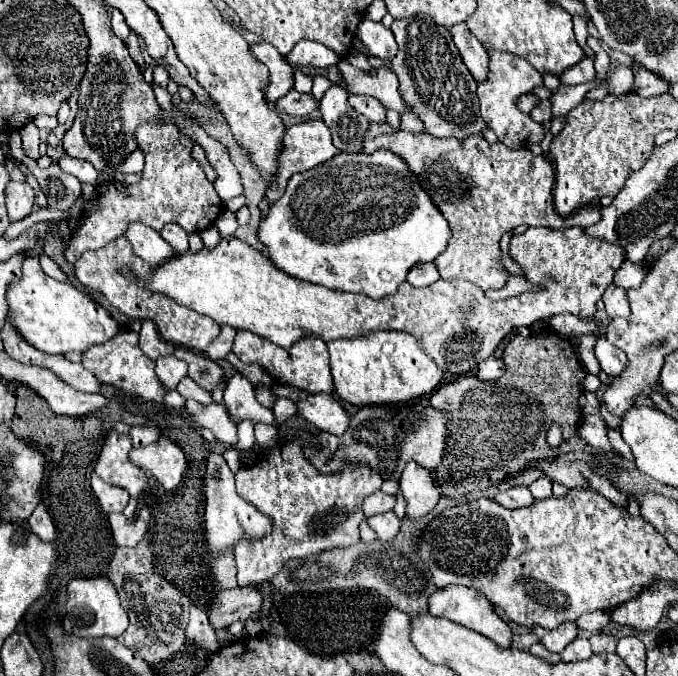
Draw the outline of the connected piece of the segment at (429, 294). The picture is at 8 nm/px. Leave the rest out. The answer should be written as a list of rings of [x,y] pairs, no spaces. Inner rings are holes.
[[[530,227],[526,233],[512,237],[508,255],[522,267],[526,279],[538,285],[538,289],[504,301],[486,299],[482,289],[461,279],[440,279],[420,289],[402,283],[392,297],[382,297],[380,301],[354,293],[320,289],[320,285],[308,285],[308,281],[292,281],[292,277],[280,273],[280,269],[276,269],[260,251],[236,237],[222,239],[216,249],[202,249],[198,253],[186,251],[184,255],[164,261],[152,269],[148,279],[142,279],[142,285],[200,315],[212,317],[218,325],[252,331],[280,347],[290,347],[310,333],[324,341],[332,341],[356,337],[372,329],[408,331],[422,339],[426,353],[440,365],[440,369],[460,375],[494,355],[500,341],[514,327],[530,327],[534,321],[560,313],[572,313],[582,319],[594,317],[596,301],[606,287],[612,285],[614,273],[624,263],[624,249],[620,245],[608,245],[598,237],[588,237],[580,227],[560,231]]]

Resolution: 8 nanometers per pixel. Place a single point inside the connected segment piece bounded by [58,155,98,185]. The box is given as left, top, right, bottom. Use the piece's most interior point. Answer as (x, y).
(83, 170)

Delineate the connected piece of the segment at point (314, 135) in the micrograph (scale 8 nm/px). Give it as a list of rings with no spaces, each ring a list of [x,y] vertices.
[[[322,119],[304,121],[288,127],[284,135],[284,153],[280,157],[280,173],[278,173],[278,189],[286,187],[286,181],[294,173],[308,171],[328,159],[332,159],[338,149],[332,145],[330,129]]]

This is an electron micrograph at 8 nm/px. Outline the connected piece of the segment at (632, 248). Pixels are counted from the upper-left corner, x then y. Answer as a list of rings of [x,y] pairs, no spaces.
[[[646,237],[646,239],[638,239],[638,241],[630,243],[630,245],[626,247],[626,259],[632,261],[632,263],[640,263],[640,261],[644,259],[644,255],[648,253],[650,243],[652,243],[650,237]]]

